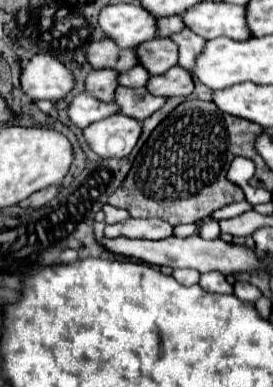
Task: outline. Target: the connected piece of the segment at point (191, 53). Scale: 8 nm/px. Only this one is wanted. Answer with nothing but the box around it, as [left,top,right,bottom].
[170,28,206,70]

